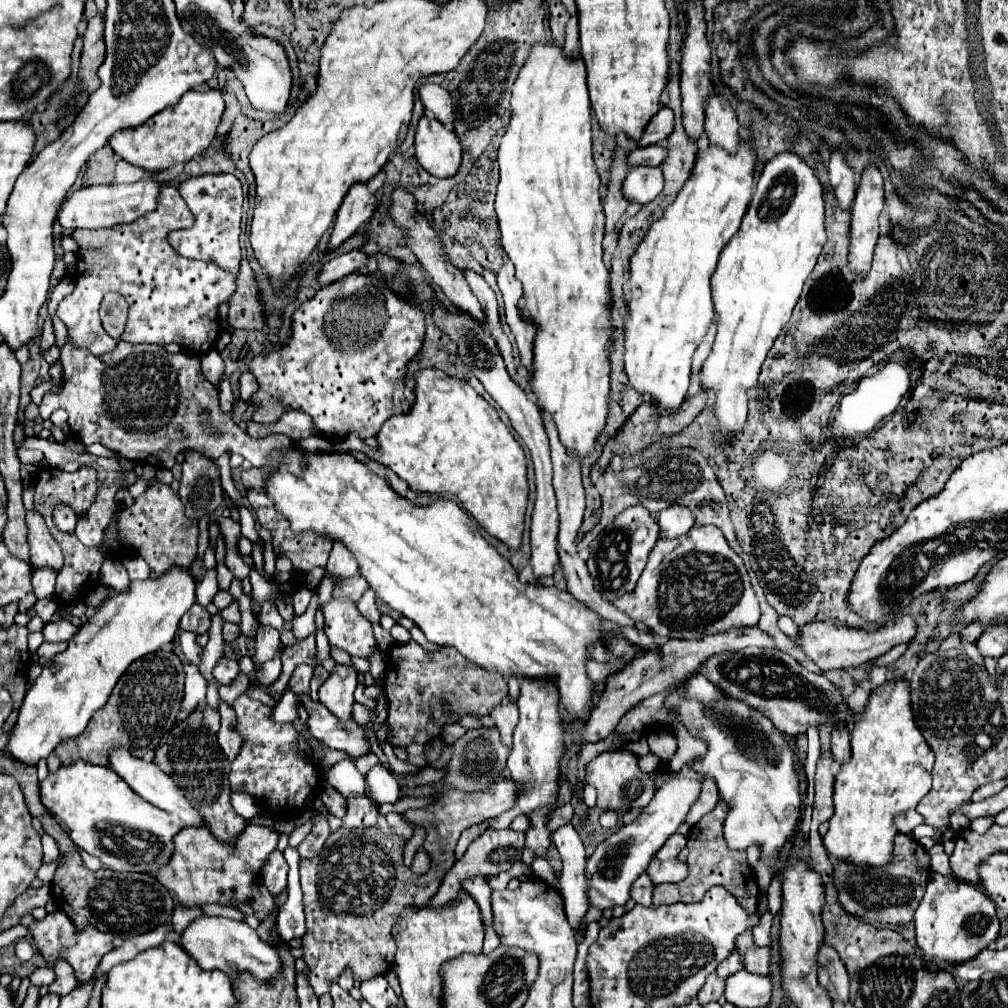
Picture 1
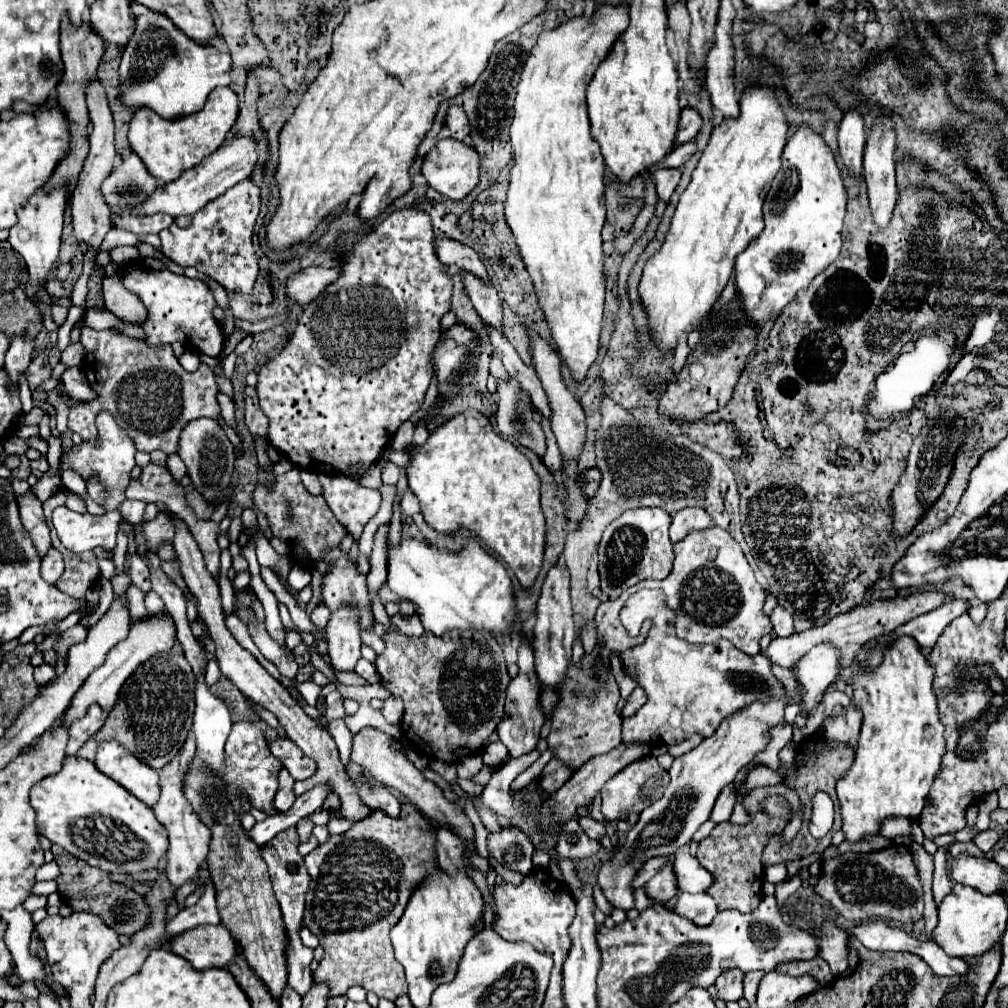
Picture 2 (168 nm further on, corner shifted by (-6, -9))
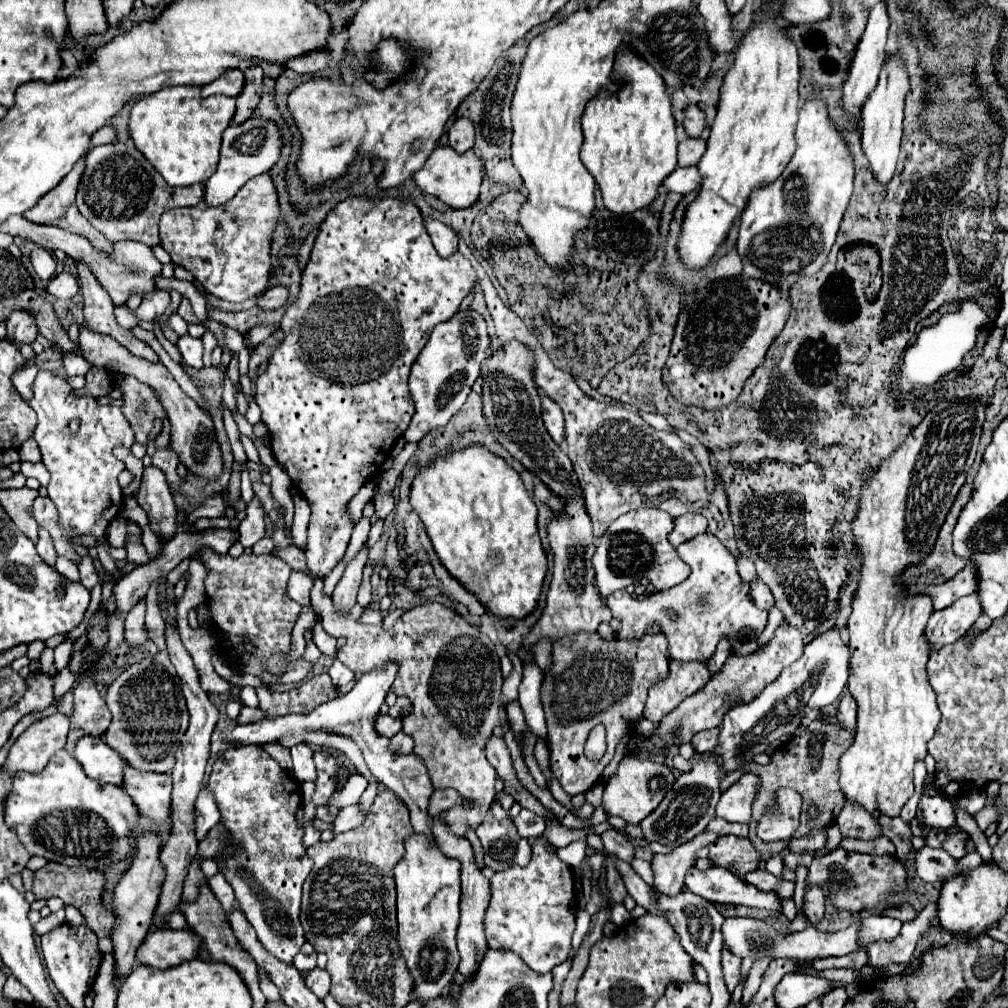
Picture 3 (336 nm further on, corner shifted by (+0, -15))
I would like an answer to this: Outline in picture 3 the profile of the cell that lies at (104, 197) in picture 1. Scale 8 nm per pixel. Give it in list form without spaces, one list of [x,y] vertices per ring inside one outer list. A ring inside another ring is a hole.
[[[252,116],[240,126],[230,126],[222,134],[222,152],[220,152],[220,162],[216,172],[208,178],[206,184],[206,194],[204,202],[210,206],[218,206],[228,202],[230,198],[236,196],[236,192],[254,176],[268,172],[278,160],[280,152],[284,146],[284,134],[282,130],[268,118],[262,116]]]

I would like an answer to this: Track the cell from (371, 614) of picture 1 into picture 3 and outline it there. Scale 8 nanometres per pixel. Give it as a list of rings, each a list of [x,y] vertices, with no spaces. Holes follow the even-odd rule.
[[[378,486],[374,488],[374,506],[376,506],[376,516],[384,518],[394,510],[394,496],[392,492],[380,492]]]

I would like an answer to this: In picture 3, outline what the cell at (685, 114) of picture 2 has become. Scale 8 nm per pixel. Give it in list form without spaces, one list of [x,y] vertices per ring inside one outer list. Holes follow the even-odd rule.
[[[688,104],[684,110],[684,128],[688,136],[700,136],[706,128],[706,114],[698,104]]]

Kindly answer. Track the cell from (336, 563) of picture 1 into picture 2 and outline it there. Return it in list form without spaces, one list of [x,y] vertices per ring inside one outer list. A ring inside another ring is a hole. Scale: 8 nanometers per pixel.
[[[318,474],[322,496],[326,498],[334,516],[348,530],[348,536],[358,542],[366,522],[376,516],[382,496],[378,490],[364,488],[352,478],[340,474]]]

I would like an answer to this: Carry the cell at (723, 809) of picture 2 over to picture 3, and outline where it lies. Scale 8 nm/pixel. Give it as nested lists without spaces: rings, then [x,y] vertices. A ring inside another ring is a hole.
[[[746,772],[736,784],[732,784],[722,794],[718,808],[716,808],[716,816],[728,822],[748,824],[758,786],[760,786],[760,776],[754,772]]]

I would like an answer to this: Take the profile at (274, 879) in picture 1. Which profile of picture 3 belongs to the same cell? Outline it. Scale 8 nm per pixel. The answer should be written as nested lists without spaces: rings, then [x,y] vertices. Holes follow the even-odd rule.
[[[244,746],[244,748],[226,750],[214,762],[208,778],[208,790],[212,792],[218,810],[222,814],[220,824],[230,832],[230,844],[234,844],[234,852],[226,854],[226,864],[224,864],[224,852],[216,854],[214,860],[218,862],[218,868],[228,880],[228,884],[234,888],[238,908],[244,910],[244,916],[254,926],[264,948],[272,952],[278,960],[292,964],[294,956],[300,952],[302,944],[306,942],[300,924],[300,896],[302,896],[302,884],[314,866],[302,844],[304,830],[296,822],[296,812],[302,808],[300,782],[292,774],[284,772],[278,766],[278,762],[272,756],[268,756],[268,752],[264,752],[262,746]]]

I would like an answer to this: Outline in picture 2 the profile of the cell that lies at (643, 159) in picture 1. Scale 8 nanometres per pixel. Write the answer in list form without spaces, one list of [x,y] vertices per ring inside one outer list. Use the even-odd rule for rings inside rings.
[[[694,142],[680,144],[670,154],[666,154],[666,158],[662,160],[662,166],[664,168],[680,168],[684,162],[690,160],[690,156],[694,154],[694,150],[696,150],[696,144]]]

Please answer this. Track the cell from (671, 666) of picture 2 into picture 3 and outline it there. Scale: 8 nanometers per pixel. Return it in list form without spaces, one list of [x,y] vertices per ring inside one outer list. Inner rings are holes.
[[[670,662],[670,676],[662,682],[656,682],[648,692],[646,718],[650,722],[660,722],[674,706],[678,706],[690,692],[700,690],[710,678],[710,670],[700,662]]]

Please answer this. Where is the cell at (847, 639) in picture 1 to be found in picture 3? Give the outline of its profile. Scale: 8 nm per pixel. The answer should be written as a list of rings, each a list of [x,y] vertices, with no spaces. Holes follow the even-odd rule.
[[[978,594],[964,596],[944,610],[934,610],[926,630],[930,646],[936,650],[940,646],[954,644],[968,632],[968,628],[980,614],[982,614],[982,604]]]

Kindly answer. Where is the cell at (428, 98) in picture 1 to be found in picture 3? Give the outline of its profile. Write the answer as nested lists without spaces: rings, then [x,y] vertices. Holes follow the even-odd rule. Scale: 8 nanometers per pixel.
[[[458,118],[452,128],[448,130],[448,140],[450,146],[456,152],[466,152],[474,146],[474,126],[468,118]]]

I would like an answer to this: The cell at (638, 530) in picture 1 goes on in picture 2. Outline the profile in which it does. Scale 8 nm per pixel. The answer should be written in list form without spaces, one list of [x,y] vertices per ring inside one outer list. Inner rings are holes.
[[[634,508],[626,510],[604,530],[602,542],[598,546],[598,572],[600,590],[606,600],[616,600],[624,590],[638,584],[640,580],[662,580],[666,574],[670,574],[674,552],[668,538],[668,526],[670,516],[662,508]]]

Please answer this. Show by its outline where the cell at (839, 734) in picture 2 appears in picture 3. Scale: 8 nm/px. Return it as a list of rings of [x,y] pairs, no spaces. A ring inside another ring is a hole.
[[[846,692],[846,694],[842,696],[840,704],[838,704],[838,722],[840,722],[844,728],[854,730],[854,726],[856,726],[856,710],[858,710],[856,700],[852,698],[852,694]]]

